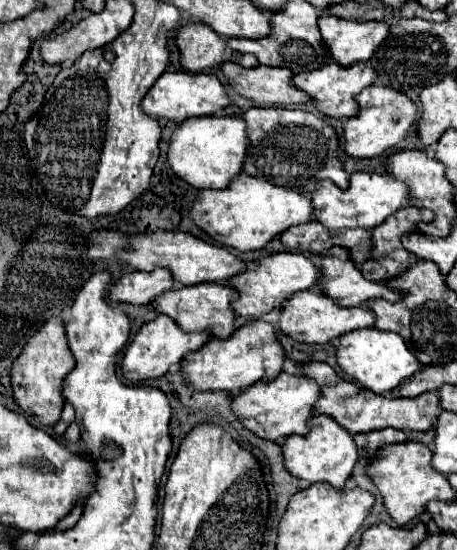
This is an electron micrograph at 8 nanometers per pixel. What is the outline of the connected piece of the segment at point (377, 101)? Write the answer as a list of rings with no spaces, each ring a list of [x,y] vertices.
[[[372,85],[372,89],[364,89],[358,95],[358,103],[362,105],[358,117],[352,117],[344,123],[344,137],[346,137],[344,151],[352,157],[372,159],[372,157],[384,155],[390,147],[396,147],[400,141],[406,139],[408,131],[418,119],[416,103],[404,93],[390,87]]]

